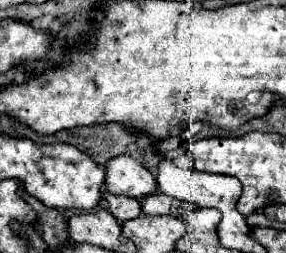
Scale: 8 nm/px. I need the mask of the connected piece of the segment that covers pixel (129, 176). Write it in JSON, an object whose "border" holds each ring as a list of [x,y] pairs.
{"border":[[[119,155],[107,163],[105,187],[109,193],[139,201],[157,191],[157,179],[133,157]]]}

